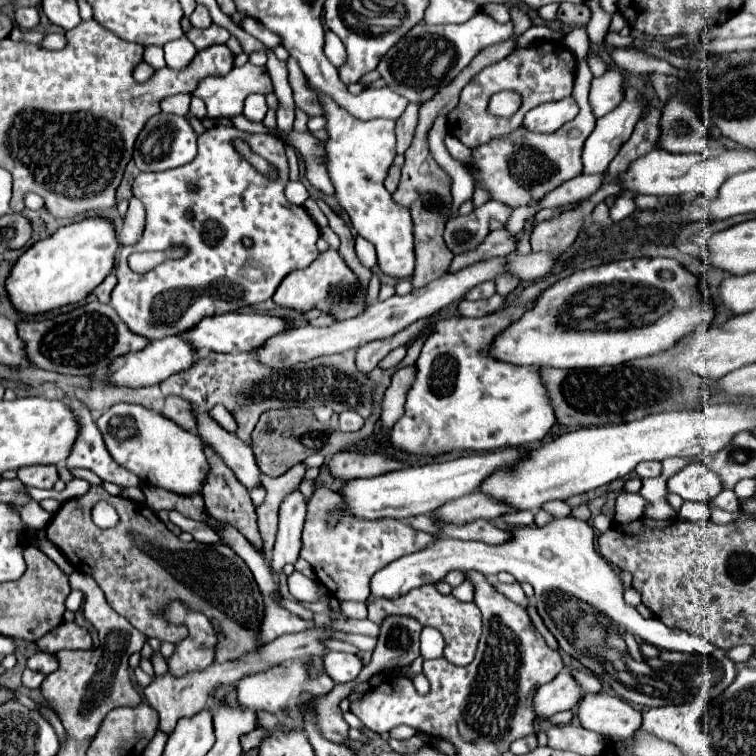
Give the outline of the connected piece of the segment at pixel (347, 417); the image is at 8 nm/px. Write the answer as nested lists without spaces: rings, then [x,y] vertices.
[[[342,412],[340,414],[340,430],[342,432],[358,432],[364,426],[364,418],[360,418],[356,412]]]

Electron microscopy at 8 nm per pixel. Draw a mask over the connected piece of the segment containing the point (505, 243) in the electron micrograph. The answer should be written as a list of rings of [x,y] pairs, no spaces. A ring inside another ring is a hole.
[[[494,230],[474,250],[456,254],[454,260],[452,260],[452,266],[448,268],[448,274],[450,272],[454,274],[456,270],[462,270],[464,266],[472,266],[472,264],[482,262],[482,260],[488,260],[488,258],[502,258],[502,256],[510,254],[512,250],[514,250],[512,236],[506,230]]]

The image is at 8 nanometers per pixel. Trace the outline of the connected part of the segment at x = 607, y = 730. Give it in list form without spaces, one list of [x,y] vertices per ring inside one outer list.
[[[586,694],[578,704],[576,716],[586,730],[608,738],[628,738],[642,724],[642,714],[636,708],[608,694]]]

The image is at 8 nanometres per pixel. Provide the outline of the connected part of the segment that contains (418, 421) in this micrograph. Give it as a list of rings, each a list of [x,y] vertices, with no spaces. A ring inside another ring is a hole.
[[[528,302],[524,308],[506,308],[484,318],[446,318],[436,324],[434,332],[426,338],[416,362],[418,374],[406,398],[406,412],[390,432],[390,442],[394,448],[412,454],[436,456],[450,450],[472,450],[472,436],[476,440],[476,450],[496,450],[540,442],[548,434],[556,418],[536,368],[504,364],[482,356],[482,350],[492,344],[494,336],[504,330],[508,322],[518,318],[528,306],[532,306],[532,302]]]

